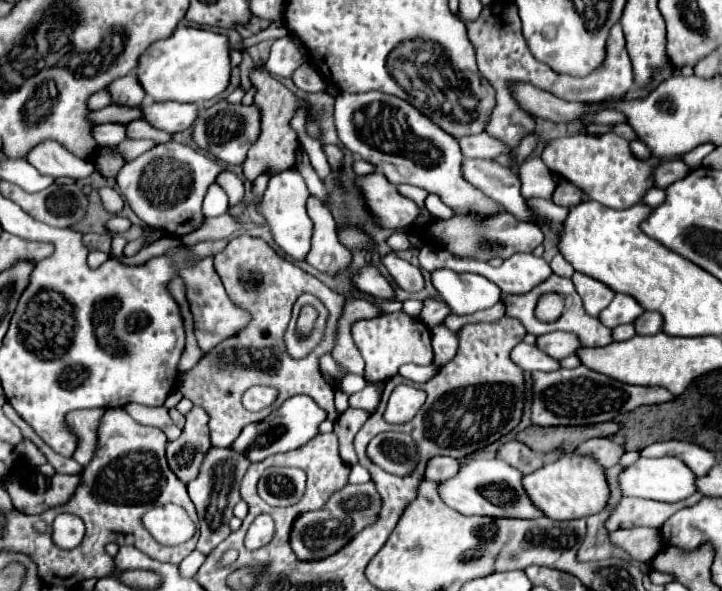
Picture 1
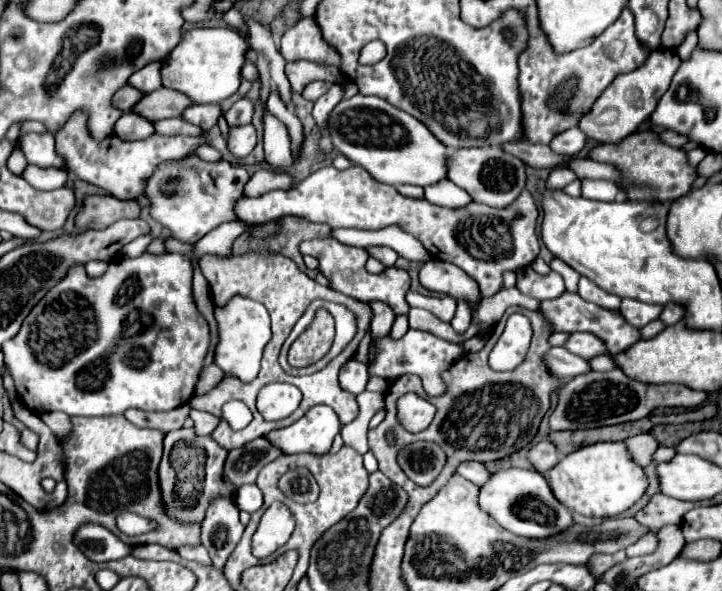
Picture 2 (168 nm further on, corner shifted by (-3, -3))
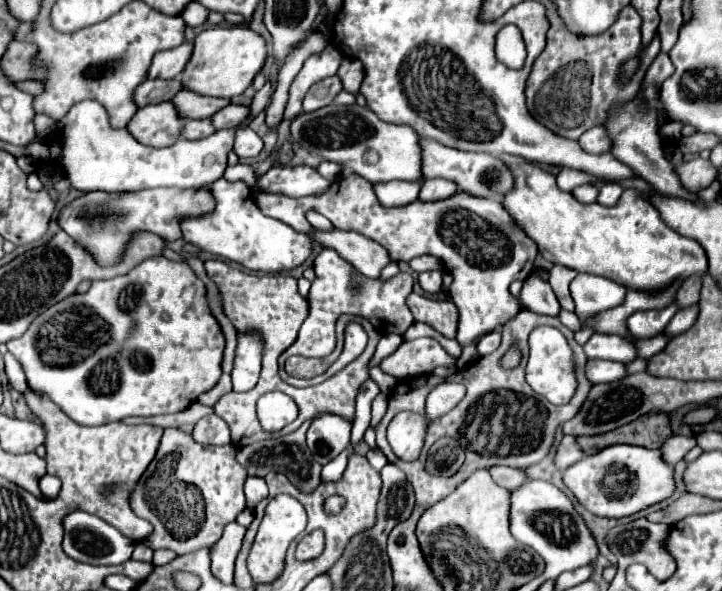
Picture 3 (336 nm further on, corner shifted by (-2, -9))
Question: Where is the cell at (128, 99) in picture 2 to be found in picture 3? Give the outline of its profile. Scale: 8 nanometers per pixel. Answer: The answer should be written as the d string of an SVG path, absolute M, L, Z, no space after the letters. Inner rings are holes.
M178 78L172 80L146 80L134 94L134 102L138 104L138 108L148 106L148 104L158 104L158 102L166 102L172 100L174 94L178 94L178 90L182 90L182 82L178 82Z

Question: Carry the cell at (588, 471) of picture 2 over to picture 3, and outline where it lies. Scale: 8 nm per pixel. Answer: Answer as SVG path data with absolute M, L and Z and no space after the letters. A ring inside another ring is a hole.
M630 444L608 446L598 454L584 456L564 472L564 484L572 490L572 494L586 510L604 518L622 518L636 514L652 504L670 498L676 490L674 466L662 460L662 452Z

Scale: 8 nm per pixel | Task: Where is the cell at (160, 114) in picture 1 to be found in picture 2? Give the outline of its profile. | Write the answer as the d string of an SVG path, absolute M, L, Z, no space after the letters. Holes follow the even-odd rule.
M193 104L191 108L187 108L187 112L183 112L181 118L203 130L209 130L213 124L217 124L219 116L221 116L221 110L217 104L199 104L199 106Z

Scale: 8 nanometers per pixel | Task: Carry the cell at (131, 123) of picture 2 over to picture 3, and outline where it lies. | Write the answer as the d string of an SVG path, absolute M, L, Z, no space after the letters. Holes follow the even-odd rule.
M162 102L140 108L126 128L138 142L164 148L172 146L182 136L182 122L184 118L178 114L174 104Z

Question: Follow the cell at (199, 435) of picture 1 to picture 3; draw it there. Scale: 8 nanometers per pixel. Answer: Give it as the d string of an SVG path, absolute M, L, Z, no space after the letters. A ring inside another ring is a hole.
M166 428L154 460L130 494L132 512L154 526L144 544L152 550L174 550L178 556L202 546L214 546L224 526L234 522L246 508L244 480L246 470L236 460L236 446L202 446L190 434ZM176 480L184 486L172 486Z

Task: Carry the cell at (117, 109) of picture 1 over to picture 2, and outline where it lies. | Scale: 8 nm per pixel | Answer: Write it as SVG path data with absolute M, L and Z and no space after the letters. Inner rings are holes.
M159 88L151 94L145 94L143 100L139 100L139 104L135 104L135 108L131 108L131 112L139 112L143 118L155 122L155 120L163 120L163 118L177 118L181 116L181 112L191 104L191 100L175 90L167 90L167 88Z

